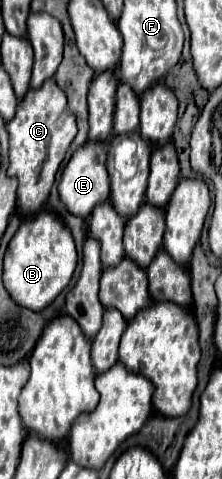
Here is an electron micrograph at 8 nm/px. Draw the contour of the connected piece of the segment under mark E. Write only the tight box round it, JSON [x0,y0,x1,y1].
[59,141,109,217]

